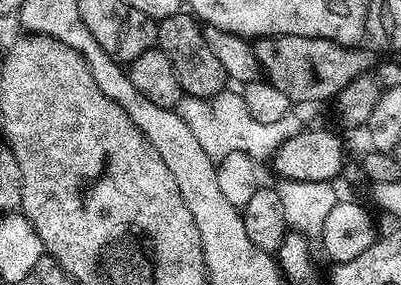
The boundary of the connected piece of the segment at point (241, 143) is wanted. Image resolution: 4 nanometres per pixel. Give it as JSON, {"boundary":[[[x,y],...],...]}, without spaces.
{"boundary":[[[225,90],[211,98],[184,96],[178,105],[180,117],[184,119],[186,126],[190,126],[190,131],[194,134],[194,138],[198,138],[198,143],[202,145],[202,150],[206,150],[206,154],[211,160],[219,162],[222,157],[231,152],[248,152],[257,162],[264,162],[275,153],[276,149],[282,146],[282,142],[286,142],[286,138],[294,138],[294,134],[301,131],[302,123],[300,124],[300,120],[295,114],[286,115],[281,121],[269,124],[252,120],[246,106],[243,104],[241,93],[236,90],[232,91],[235,92]]]}

